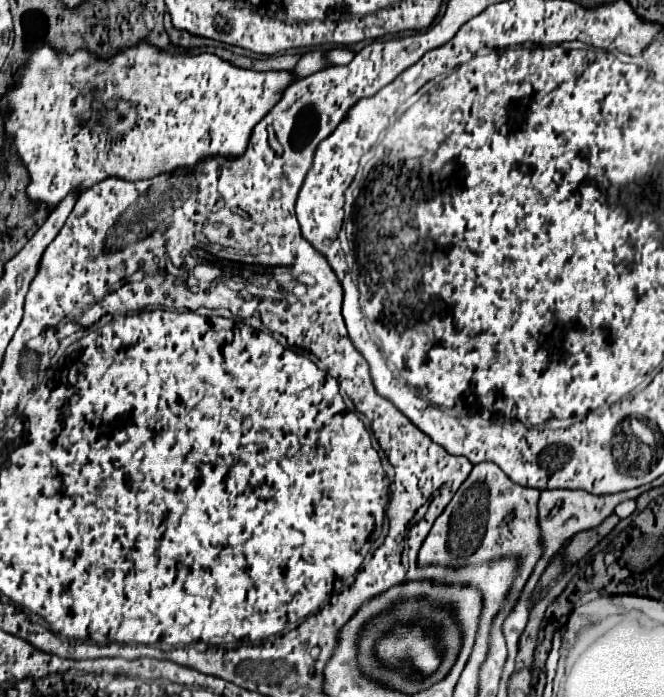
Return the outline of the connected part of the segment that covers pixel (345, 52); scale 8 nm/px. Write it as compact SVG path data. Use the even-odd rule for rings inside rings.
M333 49L333 51L327 51L327 59L329 59L329 63L331 65L345 65L345 63L349 63L351 59L353 59L353 51L349 51L349 49Z

